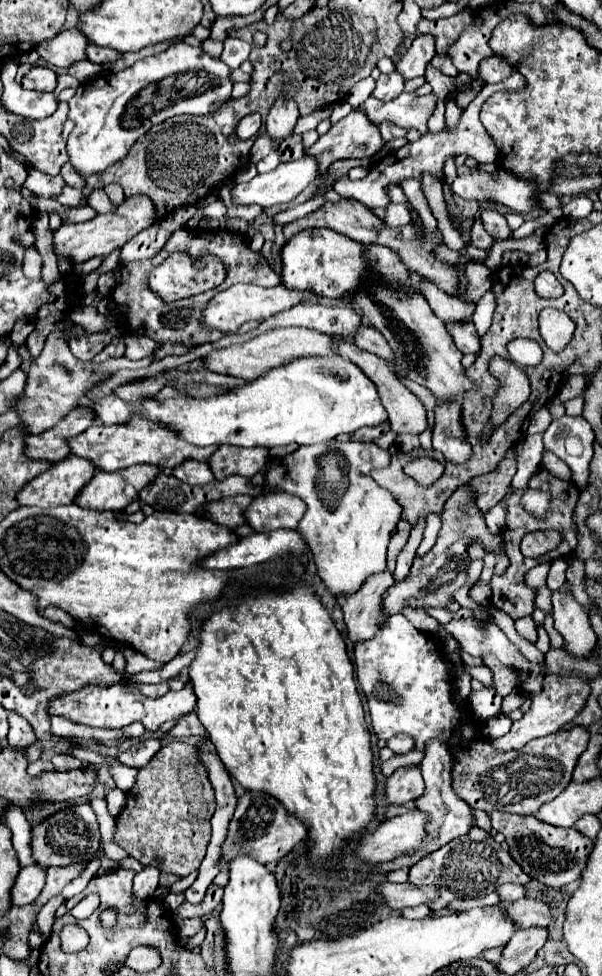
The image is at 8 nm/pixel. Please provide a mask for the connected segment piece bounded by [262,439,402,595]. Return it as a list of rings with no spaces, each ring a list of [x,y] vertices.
[[[330,439],[330,441],[324,441],[324,443],[316,443],[316,445],[308,445],[308,447],[298,447],[294,453],[288,453],[286,457],[270,457],[268,459],[268,465],[266,465],[266,473],[264,473],[264,495],[266,493],[272,493],[272,491],[286,491],[286,493],[292,493],[296,497],[300,497],[306,505],[308,505],[308,511],[304,515],[304,519],[300,521],[298,529],[300,533],[308,539],[310,547],[312,547],[312,553],[314,553],[314,561],[318,565],[318,575],[322,577],[322,581],[326,583],[326,587],[334,593],[334,595],[340,595],[340,593],[352,593],[352,591],[358,591],[360,585],[364,583],[364,579],[372,573],[378,573],[378,571],[384,571],[386,569],[386,549],[388,549],[388,541],[390,541],[390,535],[392,531],[396,529],[396,523],[400,521],[402,517],[402,507],[400,503],[396,503],[396,499],[392,497],[392,493],[388,489],[382,489],[372,477],[370,477],[370,471],[372,469],[382,469],[382,467],[388,467],[390,465],[390,453],[382,447],[378,447],[376,443],[364,443],[364,441],[352,441],[352,439],[346,439],[346,441],[338,441],[338,439]]]

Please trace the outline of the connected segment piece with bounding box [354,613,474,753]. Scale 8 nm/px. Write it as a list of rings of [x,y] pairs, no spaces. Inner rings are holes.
[[[402,613],[390,615],[380,635],[368,643],[358,643],[354,655],[358,683],[370,707],[372,729],[380,739],[388,741],[398,733],[406,733],[414,739],[414,749],[424,753],[424,743],[440,739],[440,735],[450,739],[462,725],[474,721],[474,717],[466,717],[470,713],[468,703],[458,705],[454,699],[452,679],[438,639],[418,631]]]

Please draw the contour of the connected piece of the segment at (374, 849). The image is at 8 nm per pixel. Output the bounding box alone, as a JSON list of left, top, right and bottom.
[358,809,430,863]

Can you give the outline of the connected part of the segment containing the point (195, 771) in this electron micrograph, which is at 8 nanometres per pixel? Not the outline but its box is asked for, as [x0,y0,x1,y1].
[114,741,214,877]

